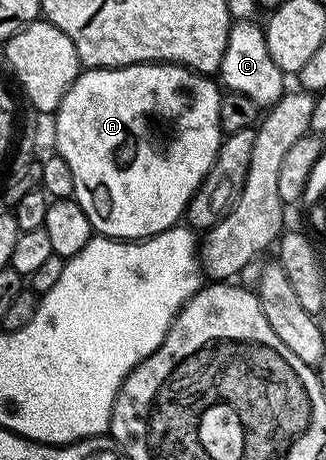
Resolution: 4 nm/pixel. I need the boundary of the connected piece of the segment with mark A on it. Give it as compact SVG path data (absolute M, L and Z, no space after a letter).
M145 62L138 66L87 68L80 73L73 85L65 92L59 109L54 113L56 118L55 149L63 157L65 164L69 164L69 169L73 171L75 203L83 209L85 216L89 216L92 231L96 235L120 240L142 240L180 225L181 219L186 215L187 206L191 203L191 197L195 195L197 188L213 168L213 164L219 158L219 150L223 147L225 135L221 128L222 99L220 83L214 77L197 74L194 70L188 70L186 66Z

